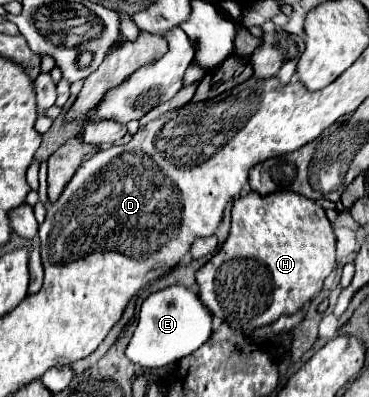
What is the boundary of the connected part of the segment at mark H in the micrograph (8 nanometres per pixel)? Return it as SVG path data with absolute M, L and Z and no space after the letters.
M249 192L247 196L241 196L233 202L229 238L221 250L197 272L199 298L213 316L219 316L229 326L243 324L243 332L249 334L255 328L273 324L281 316L299 312L307 302L311 302L315 294L321 292L327 276L335 270L335 266L335 234L319 204L295 192L273 192L267 196Z

